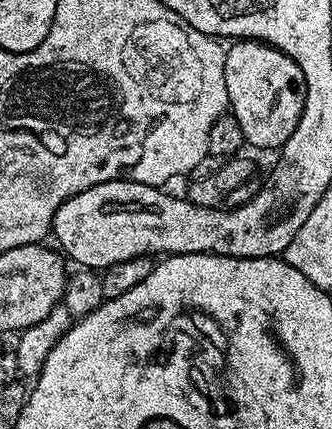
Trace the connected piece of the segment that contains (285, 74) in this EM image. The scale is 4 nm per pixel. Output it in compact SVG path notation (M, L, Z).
M240 39L224 55L226 91L231 116L238 119L242 135L256 149L279 150L298 127L306 103L306 79L294 58L264 44Z

